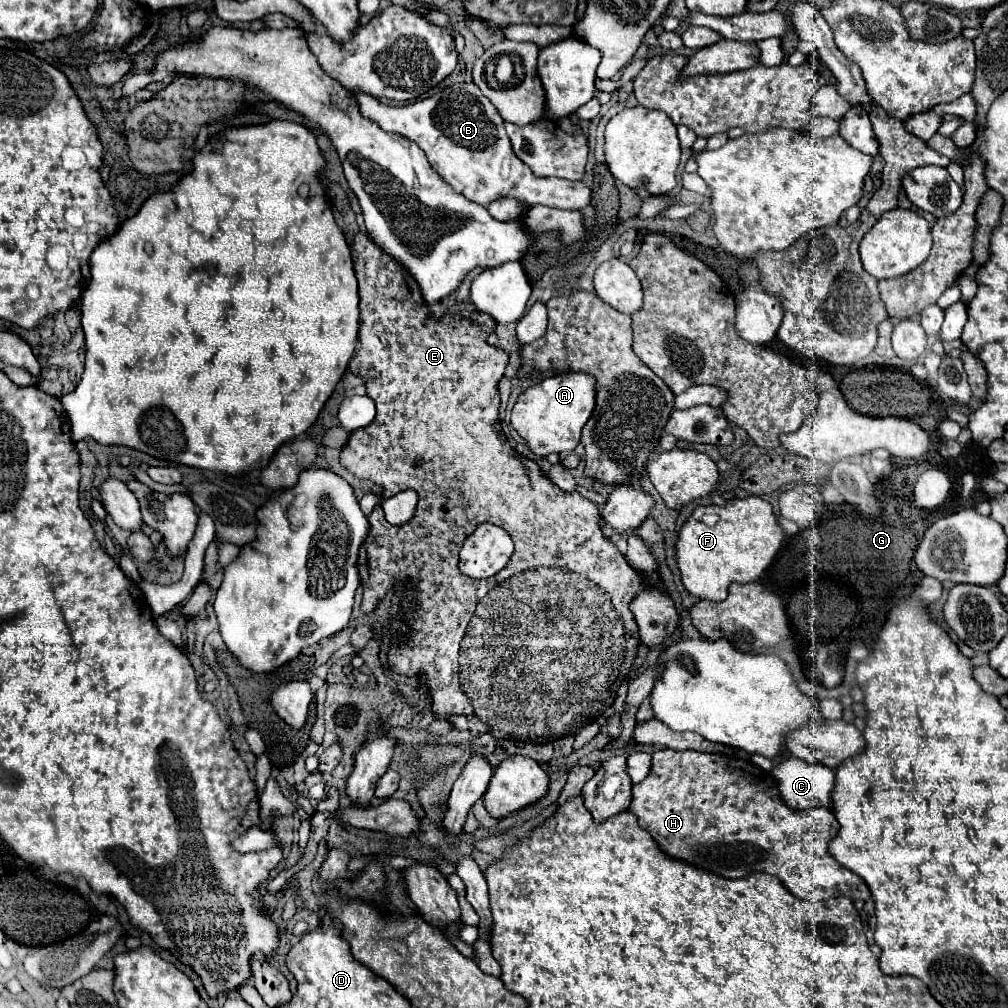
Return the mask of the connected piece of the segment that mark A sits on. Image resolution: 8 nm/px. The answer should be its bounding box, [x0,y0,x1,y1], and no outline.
[511,373,595,457]

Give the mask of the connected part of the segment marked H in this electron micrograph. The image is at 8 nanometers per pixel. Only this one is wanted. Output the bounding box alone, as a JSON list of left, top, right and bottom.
[629,749,871,901]

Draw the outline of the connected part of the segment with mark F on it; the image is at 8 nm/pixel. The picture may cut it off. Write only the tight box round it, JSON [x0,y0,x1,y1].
[675,497,783,601]

